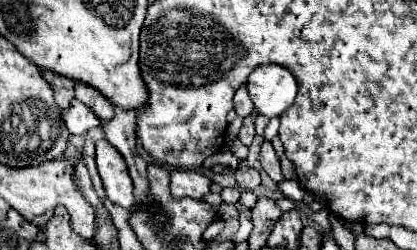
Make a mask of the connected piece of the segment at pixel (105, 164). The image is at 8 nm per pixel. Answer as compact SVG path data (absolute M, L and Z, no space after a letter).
M104 138L96 142L96 164L100 178L104 182L106 196L114 204L130 210L134 206L134 194L132 194L134 188L130 174L126 170L126 162L122 154L114 146L110 146L110 142Z

